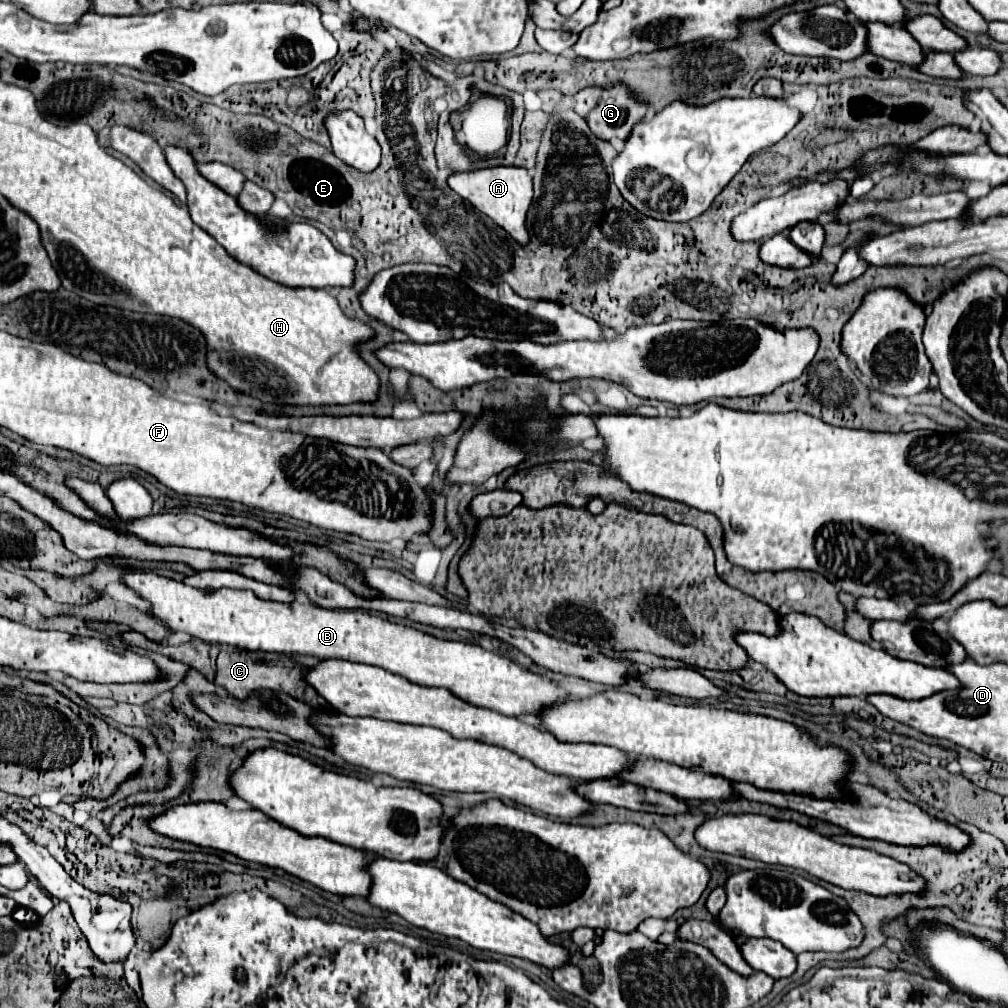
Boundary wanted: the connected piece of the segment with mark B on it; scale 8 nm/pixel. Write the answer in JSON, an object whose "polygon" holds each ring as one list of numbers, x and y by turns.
{"polygon":[[124,573,122,581,126,587,130,587,134,593,138,593,144,601,150,603,148,613,162,621,172,631,184,631,192,635,194,639,216,643,216,645,230,645,238,649,248,651,278,651,278,653,300,653,310,655,318,659,344,659,354,663,368,663,382,667,390,673,402,675,412,683,426,685,426,687,444,687,450,689,456,697,462,697,462,701,470,701,472,705,478,705,482,709,492,709,502,715,536,715,542,707,552,705,556,701,568,699,568,693,560,687,552,685,550,679,540,677,528,669,522,669,520,665,512,663,508,657,502,657,492,651,484,651,480,645,462,643,462,641,444,641,436,639,428,633,422,633,412,627,404,627,398,623,390,623,378,615,370,615,360,609,324,609,314,603,278,603,278,601,264,601,258,599,252,591,238,591,238,589,218,589,218,591,202,591,196,587,190,587,182,581,174,581,168,577,160,577,156,573]]}

